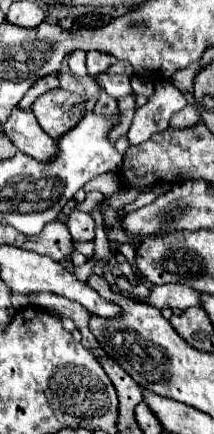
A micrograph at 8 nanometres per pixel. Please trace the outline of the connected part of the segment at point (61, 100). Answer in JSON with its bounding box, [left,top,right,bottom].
[33,89,85,139]

